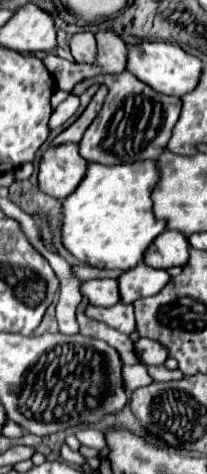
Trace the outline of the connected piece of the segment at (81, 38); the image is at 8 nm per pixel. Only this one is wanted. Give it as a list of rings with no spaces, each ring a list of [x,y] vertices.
[[[92,32],[74,34],[70,40],[70,52],[76,62],[94,62],[96,58],[96,38]]]

